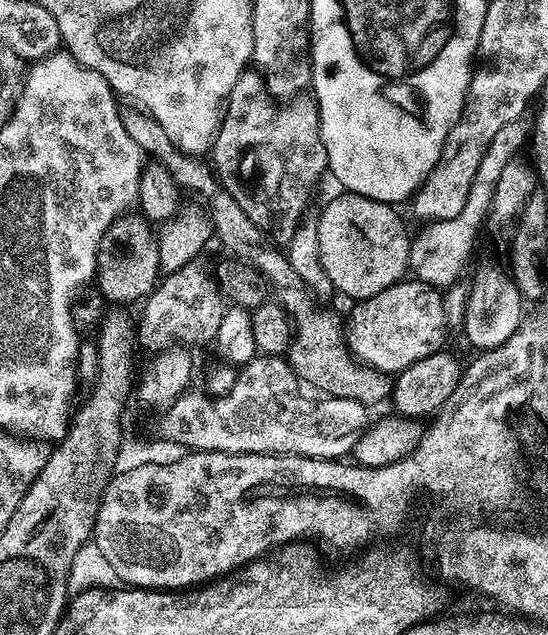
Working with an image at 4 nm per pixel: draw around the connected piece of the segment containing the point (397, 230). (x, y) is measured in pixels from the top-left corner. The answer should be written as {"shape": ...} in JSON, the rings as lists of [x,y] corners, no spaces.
{"shape":[[[348,191],[340,192],[323,208],[318,220],[316,219],[315,228],[320,243],[321,262],[337,293],[342,292],[356,302],[366,300],[380,294],[388,286],[399,283],[407,275],[412,238],[397,212],[393,205]]]}

